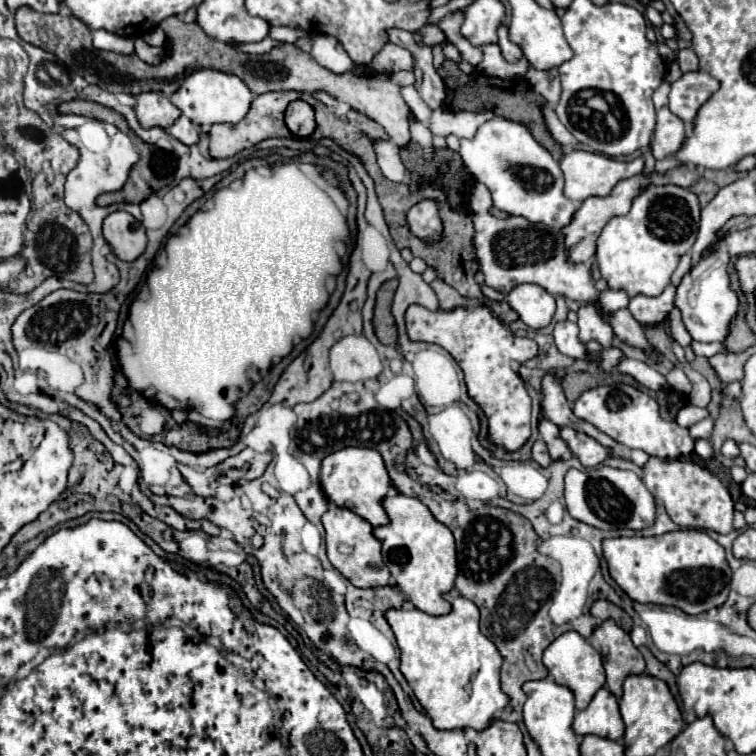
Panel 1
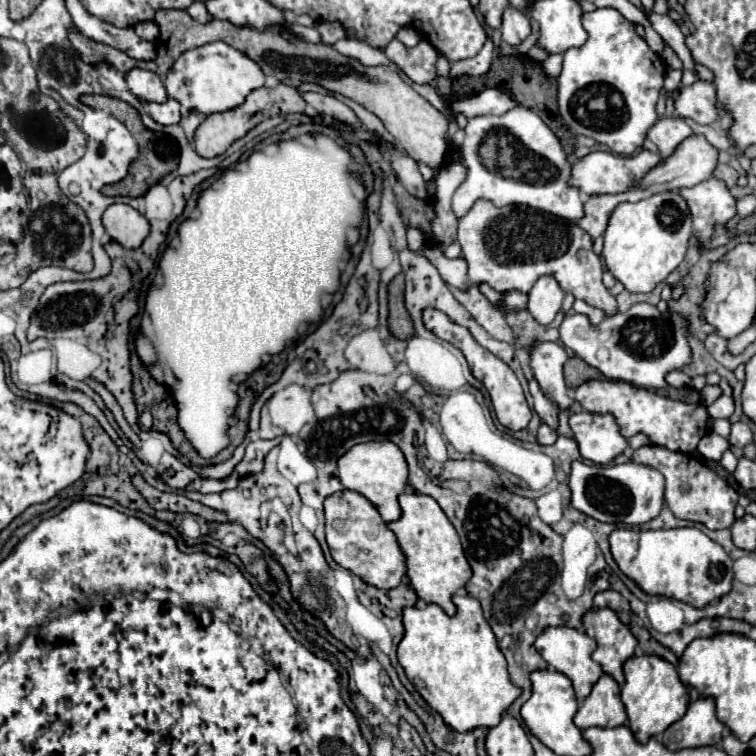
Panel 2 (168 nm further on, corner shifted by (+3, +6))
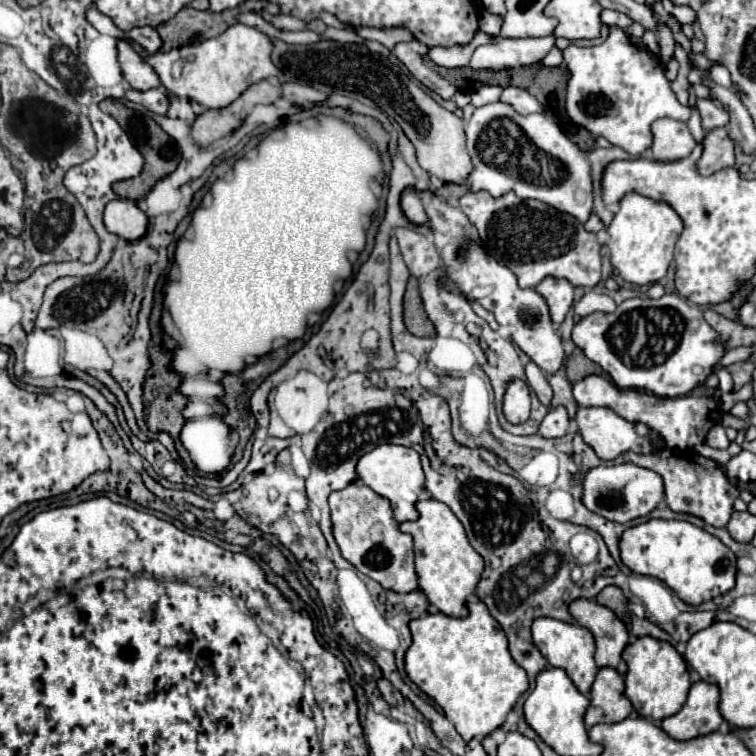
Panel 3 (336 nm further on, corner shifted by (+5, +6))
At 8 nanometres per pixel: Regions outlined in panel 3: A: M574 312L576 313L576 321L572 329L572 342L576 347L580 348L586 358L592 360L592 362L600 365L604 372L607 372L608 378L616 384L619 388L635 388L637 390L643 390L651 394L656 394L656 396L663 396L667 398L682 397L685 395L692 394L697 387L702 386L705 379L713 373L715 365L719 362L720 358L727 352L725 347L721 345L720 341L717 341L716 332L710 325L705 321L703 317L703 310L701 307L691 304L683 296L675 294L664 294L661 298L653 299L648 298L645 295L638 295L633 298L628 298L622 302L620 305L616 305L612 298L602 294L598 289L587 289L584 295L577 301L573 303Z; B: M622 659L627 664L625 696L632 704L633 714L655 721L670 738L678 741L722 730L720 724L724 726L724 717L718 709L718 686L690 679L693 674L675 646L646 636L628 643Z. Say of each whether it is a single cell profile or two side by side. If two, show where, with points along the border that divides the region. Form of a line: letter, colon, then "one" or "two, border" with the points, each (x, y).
A: two, border (617, 305), (615, 310), (611, 312), (594, 311), (576, 318)
B: two, border (692, 680), (685, 701), (677, 712), (657, 722)

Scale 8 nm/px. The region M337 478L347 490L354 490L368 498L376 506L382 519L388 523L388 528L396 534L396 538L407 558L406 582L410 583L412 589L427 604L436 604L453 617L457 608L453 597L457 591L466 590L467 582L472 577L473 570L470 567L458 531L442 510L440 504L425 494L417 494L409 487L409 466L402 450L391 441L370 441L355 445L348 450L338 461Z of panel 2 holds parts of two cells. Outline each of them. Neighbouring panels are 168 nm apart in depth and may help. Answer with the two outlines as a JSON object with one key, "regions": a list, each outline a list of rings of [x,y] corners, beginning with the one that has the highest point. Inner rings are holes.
{"regions":[[[[370,441],[355,445],[338,461],[337,478],[347,490],[354,490],[376,506],[386,523],[402,517],[398,498],[410,490],[409,466],[402,450],[391,441]]],[[[413,490],[401,494],[398,498],[402,507],[402,517],[388,523],[388,528],[396,534],[396,538],[407,558],[406,582],[427,604],[436,604],[453,617],[457,608],[453,597],[457,591],[466,590],[467,582],[472,577],[470,567],[458,531],[442,510],[440,504],[425,494],[417,494]]]]}

